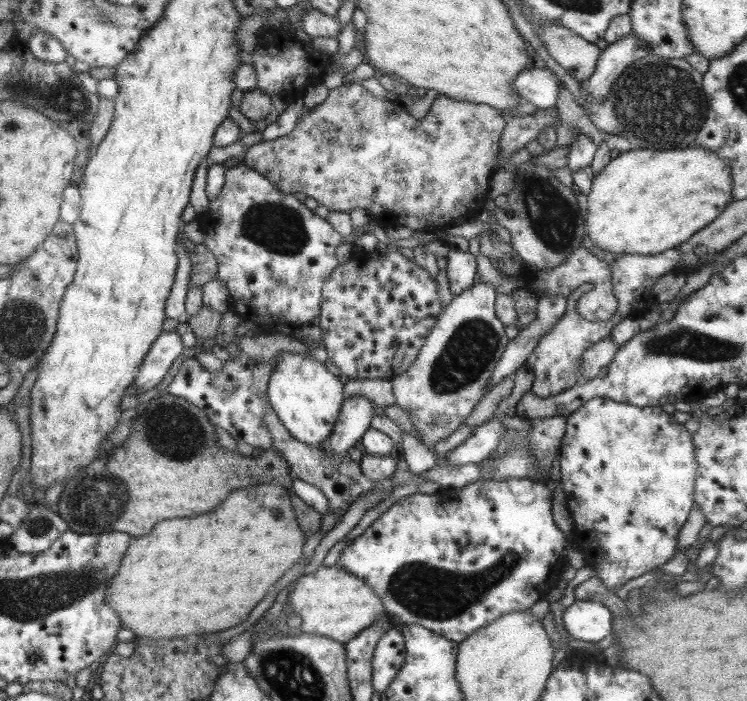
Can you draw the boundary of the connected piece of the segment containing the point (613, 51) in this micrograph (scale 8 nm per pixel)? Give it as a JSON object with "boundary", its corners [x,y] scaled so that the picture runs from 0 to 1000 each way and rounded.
{"boundary":[[[850,47],[814,63],[802,77],[794,106],[775,117],[776,126],[803,147],[817,133],[818,118],[845,91],[866,81],[866,64]]]}

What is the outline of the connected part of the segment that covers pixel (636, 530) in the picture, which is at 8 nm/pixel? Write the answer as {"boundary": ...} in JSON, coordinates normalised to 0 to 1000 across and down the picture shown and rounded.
{"boundary":[[[794,568],[782,573],[774,585],[767,586],[756,599],[758,621],[752,625],[752,633],[747,639],[748,650],[748,690],[758,716],[758,726],[767,740],[767,755],[764,762],[766,773],[772,777],[774,786],[780,792],[782,805],[798,813],[799,825],[807,836],[821,845],[822,837],[837,833],[845,825],[853,825],[863,816],[873,816],[901,796],[909,785],[909,759],[913,757],[914,746],[918,745],[920,735],[929,720],[929,695],[933,672],[933,656],[929,650],[929,631],[922,633],[922,619],[920,613],[906,605],[896,591],[890,591],[889,581],[861,581],[837,576],[829,572],[810,568]]]}

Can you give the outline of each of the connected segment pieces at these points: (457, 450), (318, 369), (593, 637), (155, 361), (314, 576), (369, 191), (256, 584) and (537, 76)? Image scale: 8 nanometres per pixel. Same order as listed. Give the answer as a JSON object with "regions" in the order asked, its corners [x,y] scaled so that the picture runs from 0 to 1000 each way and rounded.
{"regions":[[[[657,595],[657,601],[637,608],[629,622],[605,642],[598,643],[594,652],[597,662],[609,666],[618,662],[637,662],[660,643],[676,613],[664,601],[671,595],[664,596]]],[[[379,501],[361,531],[356,571],[395,628],[428,639],[452,598],[459,562],[456,545],[440,534],[430,516],[422,516],[414,506]]],[[[768,856],[755,867],[751,880],[760,907],[780,916],[799,916],[817,907],[821,887],[815,869],[794,856]]],[[[234,471],[213,475],[212,482],[202,489],[201,499],[191,509],[185,534],[179,539],[183,563],[207,555],[224,534],[224,528],[229,525],[232,514],[245,501],[241,479]]],[[[430,806],[418,817],[398,823],[392,840],[384,847],[383,860],[386,874],[400,876],[403,903],[430,906],[459,919],[497,893],[505,880],[515,877],[501,840],[450,806]]],[[[466,111],[458,121],[440,128],[436,141],[427,151],[415,155],[408,165],[400,165],[398,177],[387,191],[333,208],[327,217],[328,224],[324,234],[332,235],[333,240],[341,241],[341,245],[349,247],[357,257],[368,262],[368,268],[372,268],[373,274],[383,274],[384,277],[403,274],[410,281],[419,282],[427,294],[439,297],[440,301],[466,304],[475,295],[487,297],[495,311],[513,327],[542,322],[553,331],[568,331],[574,330],[574,322],[596,322],[598,317],[606,318],[609,311],[625,311],[625,305],[631,311],[631,302],[639,305],[648,297],[647,288],[649,288],[649,282],[653,282],[652,271],[655,271],[657,240],[663,234],[664,220],[668,214],[665,203],[669,198],[668,191],[672,191],[671,183],[675,181],[672,163],[668,157],[657,154],[656,150],[633,148],[631,144],[610,144],[586,134],[580,141],[572,163],[561,170],[542,160],[539,151],[534,151],[529,144],[499,138],[486,123]]],[[[351,688],[316,699],[320,702],[309,702],[288,730],[248,742],[221,742],[218,748],[207,748],[207,759],[175,767],[175,782],[170,782],[159,816],[142,839],[142,856],[149,856],[149,867],[159,873],[167,896],[183,907],[207,904],[205,910],[309,896],[331,882],[333,870],[355,850],[360,836],[403,795],[408,763],[400,755],[387,699]]],[[[720,91],[695,101],[688,114],[683,117],[683,121],[693,140],[700,140],[703,146],[710,146],[719,155],[732,155],[743,148],[748,128],[748,124],[746,124],[747,118],[752,120],[735,98]]]]}

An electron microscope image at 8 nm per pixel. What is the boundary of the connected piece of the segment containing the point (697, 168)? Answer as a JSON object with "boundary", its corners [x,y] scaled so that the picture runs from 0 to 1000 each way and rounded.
{"boundary":[[[925,208],[922,211],[904,211],[898,214],[873,215],[869,213],[842,213],[841,215],[829,218],[823,225],[817,230],[803,243],[795,248],[791,258],[788,274],[784,277],[786,297],[784,307],[784,338],[788,340],[794,352],[805,358],[813,358],[818,362],[855,362],[857,365],[873,365],[885,359],[904,355],[908,348],[918,344],[925,335],[929,335],[937,325],[945,324],[952,314],[960,311],[965,305],[973,292],[972,285],[977,285],[979,274],[979,255],[977,240],[975,234],[965,228],[957,218],[949,217],[942,211],[930,211]]]}

